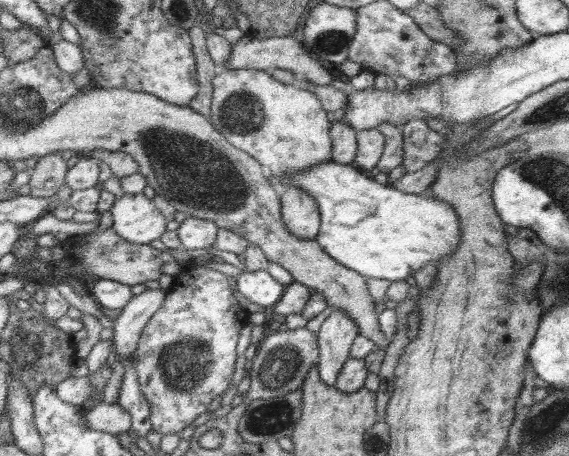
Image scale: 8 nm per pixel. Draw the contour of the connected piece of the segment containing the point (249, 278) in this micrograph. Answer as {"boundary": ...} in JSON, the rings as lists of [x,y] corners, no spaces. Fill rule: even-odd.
{"boundary":[[[266,270],[243,271],[235,280],[237,291],[243,302],[251,302],[264,307],[278,304],[286,288]]]}

